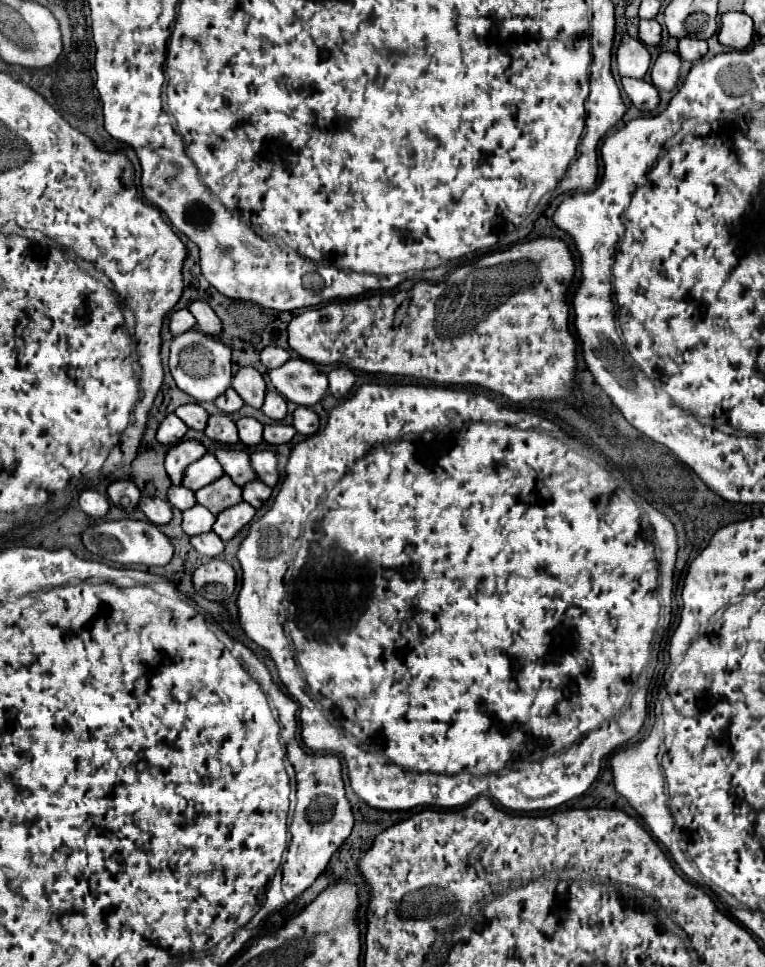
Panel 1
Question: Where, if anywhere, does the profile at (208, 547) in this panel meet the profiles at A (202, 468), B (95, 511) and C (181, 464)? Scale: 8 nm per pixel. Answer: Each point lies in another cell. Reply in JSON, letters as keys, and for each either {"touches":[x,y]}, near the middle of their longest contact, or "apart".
{"A":"apart","B":"apart","C":"apart"}

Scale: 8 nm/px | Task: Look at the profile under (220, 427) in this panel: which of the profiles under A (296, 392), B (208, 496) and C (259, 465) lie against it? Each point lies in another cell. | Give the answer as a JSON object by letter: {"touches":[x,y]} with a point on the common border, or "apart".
{"A":"apart","B":"apart","C":"apart"}

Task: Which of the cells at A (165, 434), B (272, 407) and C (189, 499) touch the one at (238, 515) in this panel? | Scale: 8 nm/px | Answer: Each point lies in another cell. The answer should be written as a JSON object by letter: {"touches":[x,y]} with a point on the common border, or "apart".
{"A":"apart","B":"apart","C":"apart"}

